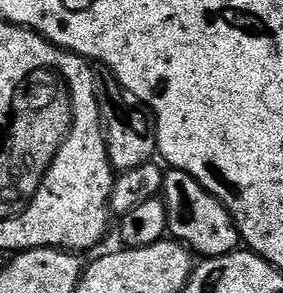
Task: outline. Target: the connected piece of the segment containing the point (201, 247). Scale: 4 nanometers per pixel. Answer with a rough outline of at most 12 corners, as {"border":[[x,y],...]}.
{"border":[[167,171],[169,235],[209,258],[239,251],[232,214],[192,174]]}

